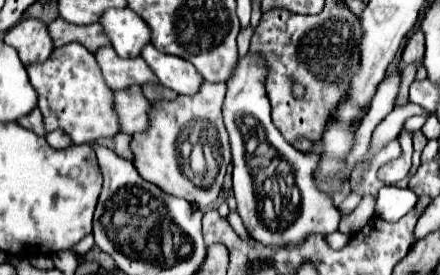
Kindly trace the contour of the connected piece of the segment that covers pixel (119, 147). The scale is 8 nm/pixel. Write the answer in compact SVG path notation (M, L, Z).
M117 133L117 135L109 137L109 139L97 139L95 145L109 145L109 149L113 149L115 153L119 153L121 157L131 159L133 153L131 153L131 149L129 149L129 141L131 141L129 135L125 135L125 133Z

